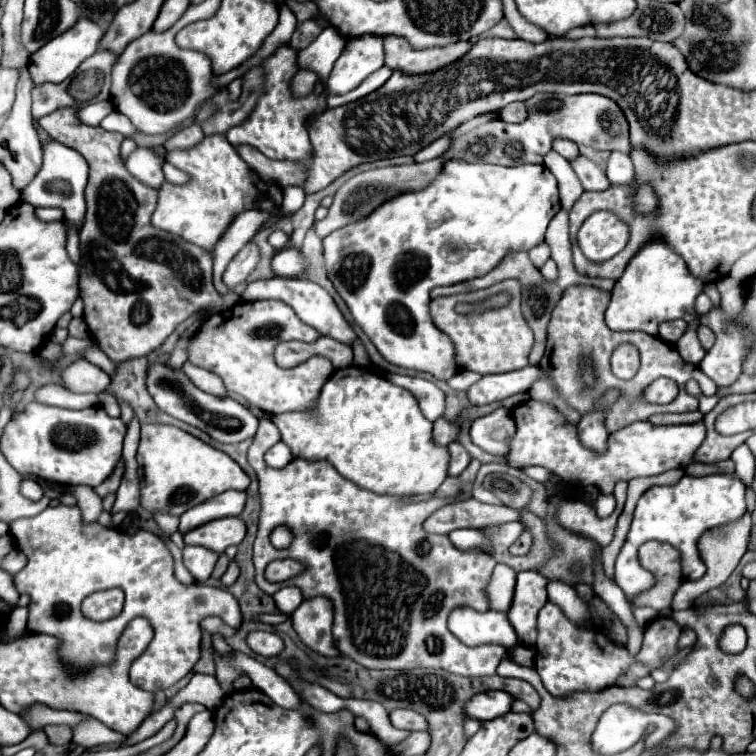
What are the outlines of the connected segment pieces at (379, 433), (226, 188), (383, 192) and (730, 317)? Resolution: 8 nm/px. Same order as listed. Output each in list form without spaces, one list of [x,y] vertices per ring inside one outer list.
[[[358,365],[334,371],[328,383],[322,387],[316,409],[318,411],[314,415],[282,413],[272,417],[272,423],[280,429],[282,441],[290,447],[294,457],[326,459],[338,469],[342,477],[378,495],[434,495],[434,491],[446,479],[450,461],[448,449],[432,441],[432,423],[422,415],[414,395],[402,387],[392,385],[382,375]]]
[[[224,135],[204,137],[192,149],[176,149],[166,153],[166,161],[174,167],[188,173],[188,183],[172,185],[162,183],[158,193],[158,205],[152,213],[152,225],[174,233],[206,251],[214,251],[216,243],[232,223],[232,219],[242,211],[266,211],[270,219],[262,225],[262,229],[274,225],[280,219],[283,189],[280,186],[270,187],[240,159],[236,149],[226,141]]]
[[[436,157],[430,159],[426,163],[412,163],[412,165],[402,165],[402,167],[382,167],[382,169],[372,169],[372,171],[364,171],[352,179],[348,179],[334,195],[334,203],[330,207],[330,213],[326,215],[326,219],[316,221],[314,229],[318,233],[318,237],[326,237],[328,233],[346,227],[350,223],[356,223],[364,217],[368,217],[376,207],[380,207],[384,201],[390,201],[402,193],[408,191],[422,191],[426,189],[436,177],[438,173],[442,173],[446,165],[444,157]]]
[[[722,277],[718,283],[716,283],[720,295],[722,295],[722,305],[720,309],[712,309],[710,313],[706,313],[702,319],[702,325],[708,325],[714,333],[716,333],[716,343],[714,347],[706,353],[706,357],[702,359],[702,363],[698,365],[718,387],[728,387],[732,385],[738,375],[742,373],[742,361],[746,357],[746,351],[748,351],[748,339],[742,335],[742,327],[738,323],[738,315],[742,313],[744,309],[744,303],[746,303],[746,295],[742,291],[742,285],[738,281],[734,281],[732,277]]]

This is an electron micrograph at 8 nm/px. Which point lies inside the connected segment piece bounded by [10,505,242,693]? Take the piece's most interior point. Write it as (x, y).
(68, 559)

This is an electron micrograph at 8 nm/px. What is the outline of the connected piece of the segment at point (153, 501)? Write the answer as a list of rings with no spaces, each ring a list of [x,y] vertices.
[[[142,425],[136,461],[142,473],[140,507],[152,515],[164,511],[180,517],[186,509],[196,507],[214,495],[230,489],[246,491],[250,485],[250,477],[226,453],[172,425]]]

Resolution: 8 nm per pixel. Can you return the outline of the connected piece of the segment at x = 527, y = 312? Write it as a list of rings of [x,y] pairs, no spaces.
[[[542,241],[542,245],[536,245],[532,251],[528,251],[528,255],[526,253],[510,253],[508,259],[502,261],[488,275],[468,281],[470,289],[486,289],[486,287],[490,287],[494,283],[500,283],[502,279],[516,279],[516,281],[520,281],[520,285],[522,285],[522,315],[524,315],[526,323],[530,325],[530,329],[534,333],[534,347],[532,347],[532,353],[530,353],[530,363],[532,365],[538,365],[538,361],[544,357],[544,351],[546,351],[546,325],[550,321],[550,315],[552,315],[556,303],[560,301],[560,297],[562,297],[562,293],[566,289],[566,287],[556,287],[552,281],[546,281],[542,277],[540,269],[536,269],[536,267],[542,267],[548,257],[550,257],[550,247],[546,245],[546,241]]]

